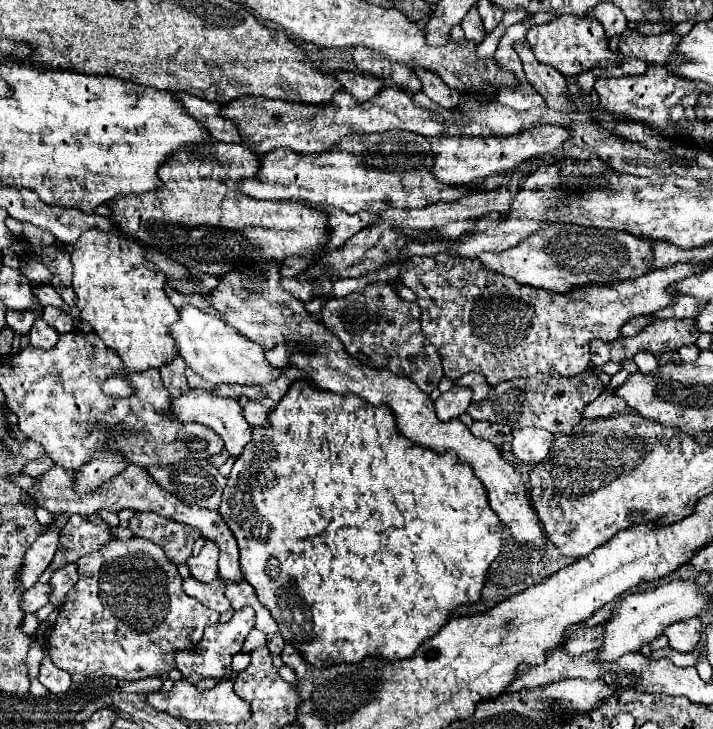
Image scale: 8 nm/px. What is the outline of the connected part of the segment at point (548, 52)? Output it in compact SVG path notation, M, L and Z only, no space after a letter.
M556 17L546 25L536 25L530 29L526 33L526 41L540 63L558 69L562 75L580 75L588 69L614 67L624 61L624 57L618 57L618 53L608 47L600 21L590 17Z

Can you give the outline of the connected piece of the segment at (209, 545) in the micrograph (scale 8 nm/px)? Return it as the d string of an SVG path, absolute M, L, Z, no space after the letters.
M206 541L204 549L186 561L190 575L202 583L210 583L218 577L218 547L212 541Z

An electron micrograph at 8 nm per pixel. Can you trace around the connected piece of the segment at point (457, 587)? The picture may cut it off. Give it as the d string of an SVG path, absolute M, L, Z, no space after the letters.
M296 381L290 391L284 395L284 399L278 403L278 407L274 409L274 413L270 415L270 427L266 429L258 429L254 427L252 431L252 441L246 445L244 453L236 459L234 467L232 467L232 473L228 477L228 483L224 487L224 493L222 493L222 503L218 507L220 515L224 517L226 525L230 527L230 531L234 533L236 541L238 541L238 549L240 549L240 569L242 569L242 575L244 579L256 589L258 593L258 599L260 603L272 613L274 621L278 623L278 629L280 629L280 635L284 637L284 641L288 645L292 645L294 649L300 651L300 655L304 657L304 661L308 661L310 665L314 667L332 667L332 665L340 665L340 663L360 663L364 657L376 657L380 661L398 661L398 659L408 659L414 655L414 651L422 645L422 641L426 641L428 637L436 635L442 625L446 625L446 621L450 619L450 613L452 609L456 607L462 607L462 605L470 605L470 603L476 603L480 599L480 593L482 593L482 587L484 587L484 577L486 577L486 571L490 567L490 563L498 557L500 553L500 547L502 547L502 523L498 519L498 515L490 509L488 505L488 497L486 497L486 489L482 485L482 481L472 473L472 467L468 463L462 463L458 455L452 455L452 453L444 453L444 455L438 455L418 443L412 443L410 439L406 439L404 435L398 433L396 429L396 421L394 421L394 415L392 411L386 407L386 405L380 405L380 407L372 407L368 405L364 399L356 397L356 395L336 395L336 393L330 393L330 391L322 391L322 389L316 389L312 387L308 381Z

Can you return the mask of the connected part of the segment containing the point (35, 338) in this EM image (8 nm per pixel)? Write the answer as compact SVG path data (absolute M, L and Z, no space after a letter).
M36 319L30 333L30 345L34 347L40 347L40 349L52 349L58 341L58 333L56 329L52 329L44 319Z

